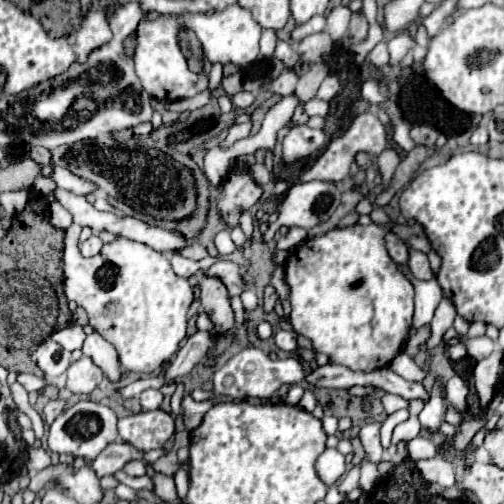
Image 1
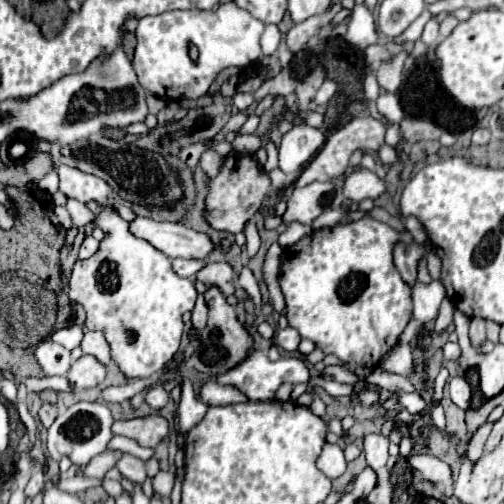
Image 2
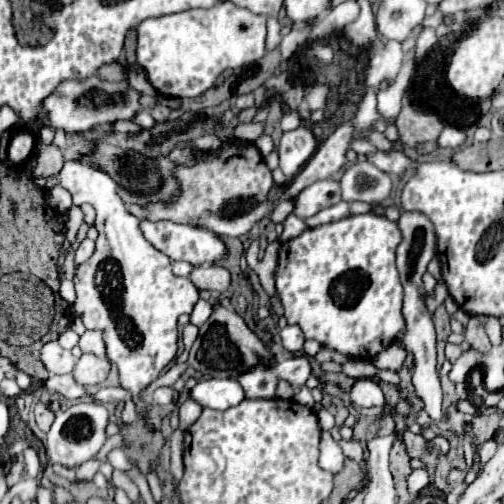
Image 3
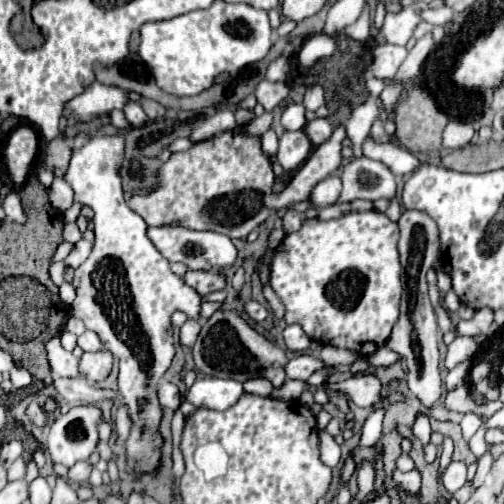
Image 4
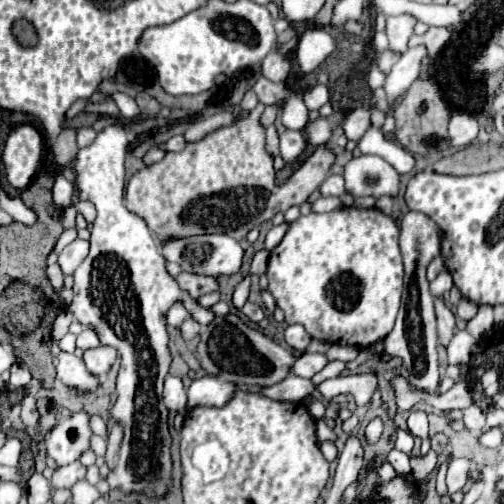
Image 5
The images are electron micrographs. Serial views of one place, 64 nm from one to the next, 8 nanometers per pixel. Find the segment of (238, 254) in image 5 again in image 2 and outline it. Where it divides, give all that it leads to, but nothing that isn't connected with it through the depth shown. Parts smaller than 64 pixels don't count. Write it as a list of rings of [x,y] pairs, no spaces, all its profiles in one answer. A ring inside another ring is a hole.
[[[134,218],[132,234],[148,240],[156,250],[170,258],[204,260],[216,248],[208,234],[196,232],[178,222],[156,222],[152,218]]]

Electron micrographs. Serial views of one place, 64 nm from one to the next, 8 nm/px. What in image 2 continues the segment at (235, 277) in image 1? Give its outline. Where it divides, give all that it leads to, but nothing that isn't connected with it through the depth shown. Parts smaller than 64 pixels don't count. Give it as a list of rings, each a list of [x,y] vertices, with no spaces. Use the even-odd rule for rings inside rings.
[[[226,262],[206,264],[200,272],[196,272],[194,278],[196,278],[198,282],[202,282],[206,288],[218,286],[224,296],[234,294],[234,270],[232,270],[232,266],[226,264]]]

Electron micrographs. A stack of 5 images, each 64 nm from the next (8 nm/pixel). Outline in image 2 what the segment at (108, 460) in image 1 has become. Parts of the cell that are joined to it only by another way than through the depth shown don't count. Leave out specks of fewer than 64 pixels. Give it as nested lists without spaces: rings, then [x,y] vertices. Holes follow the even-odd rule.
[[[102,452],[100,456],[92,458],[90,464],[82,468],[82,474],[88,478],[102,478],[106,470],[110,470],[116,464],[118,458],[120,458],[120,452]]]

